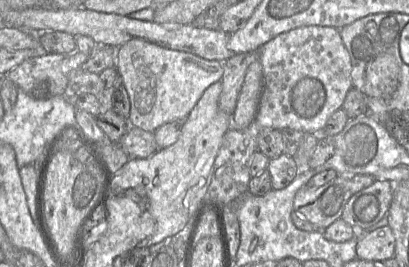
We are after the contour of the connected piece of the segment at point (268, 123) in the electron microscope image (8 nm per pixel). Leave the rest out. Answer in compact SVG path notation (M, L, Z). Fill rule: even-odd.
M305 26L282 33L258 49L262 64L264 88L254 120L259 129L294 129L320 134L327 120L341 109L346 94L352 87L352 64L340 29L332 26Z

